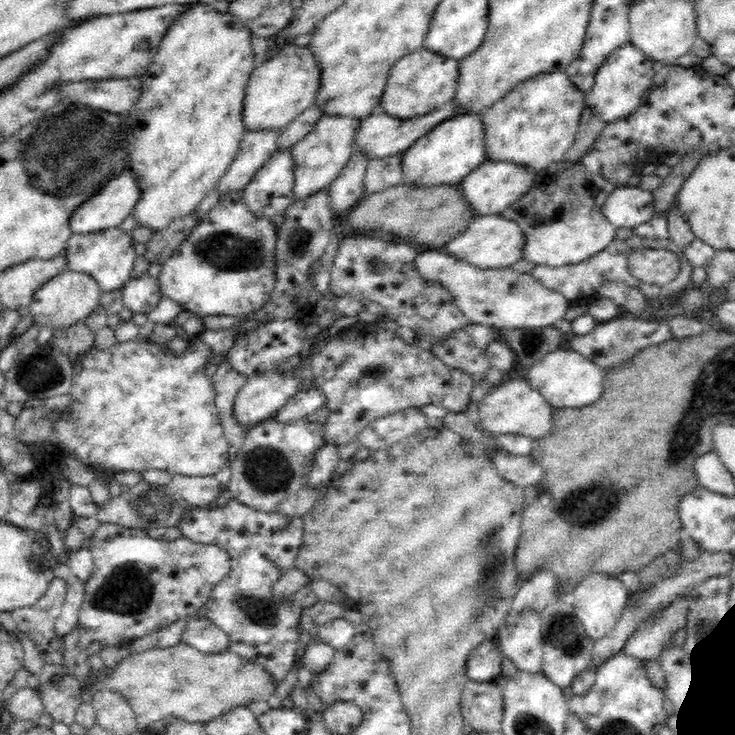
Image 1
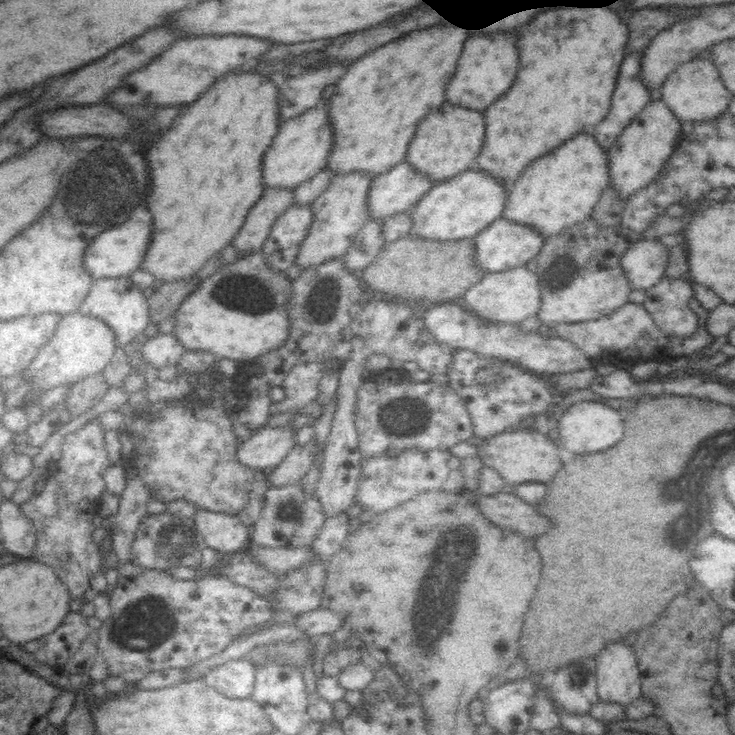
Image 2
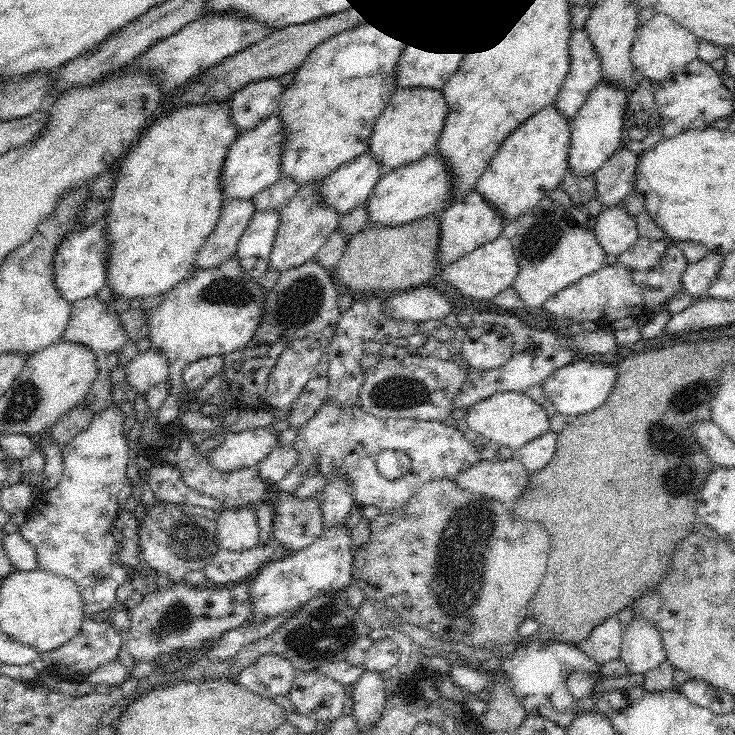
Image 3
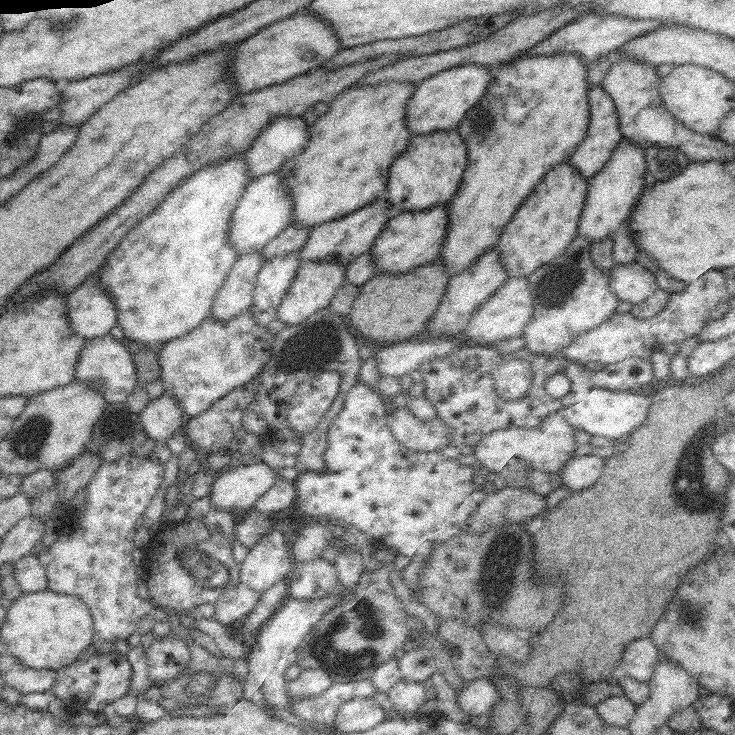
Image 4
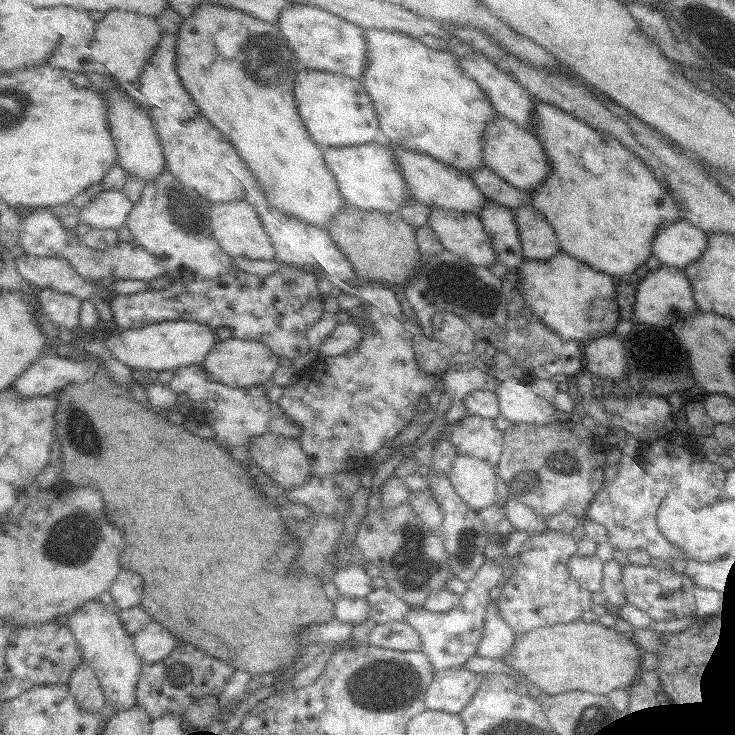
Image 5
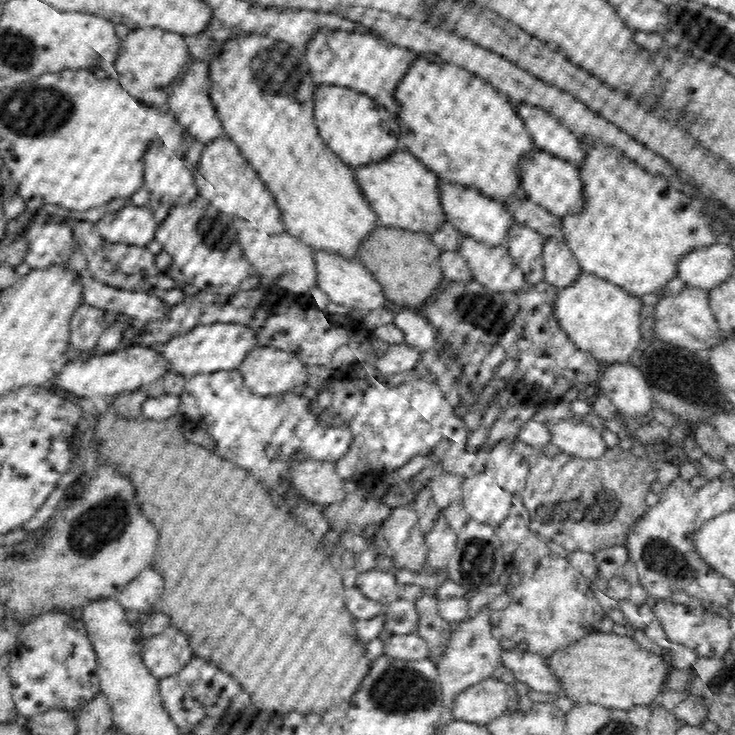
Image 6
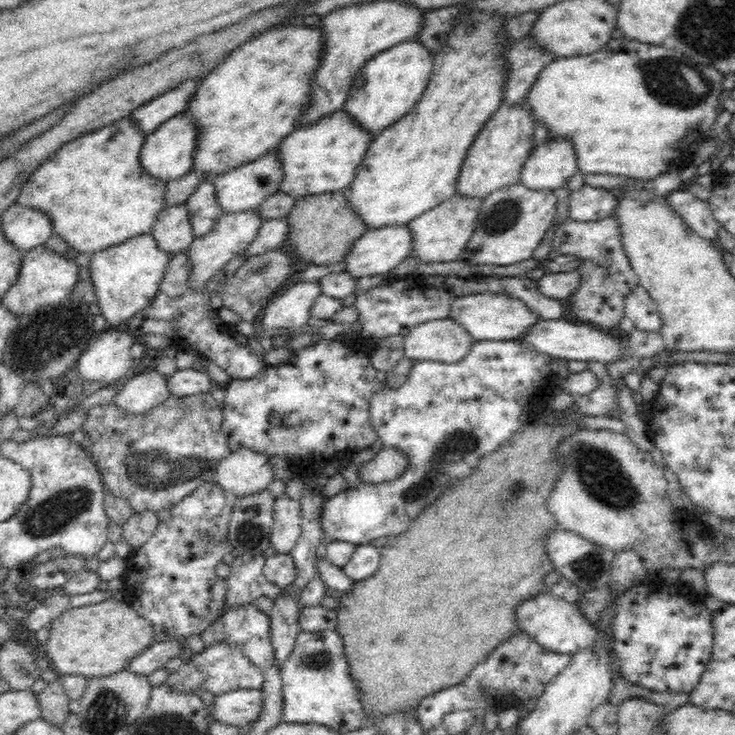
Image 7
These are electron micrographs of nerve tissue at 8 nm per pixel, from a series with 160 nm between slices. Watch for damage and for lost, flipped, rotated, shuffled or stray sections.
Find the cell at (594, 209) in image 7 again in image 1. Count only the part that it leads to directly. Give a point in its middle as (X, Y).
(627, 207)

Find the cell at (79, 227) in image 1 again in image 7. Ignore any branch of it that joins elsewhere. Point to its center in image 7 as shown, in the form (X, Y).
(27, 229)

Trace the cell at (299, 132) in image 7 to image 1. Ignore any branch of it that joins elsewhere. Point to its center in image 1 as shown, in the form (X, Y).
(452, 150)

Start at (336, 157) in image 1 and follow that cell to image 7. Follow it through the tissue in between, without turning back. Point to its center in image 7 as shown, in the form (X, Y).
(209, 254)

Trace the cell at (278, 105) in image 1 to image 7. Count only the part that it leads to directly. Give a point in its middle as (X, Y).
(167, 153)

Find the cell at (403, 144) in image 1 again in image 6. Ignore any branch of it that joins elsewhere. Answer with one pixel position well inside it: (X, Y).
(469, 213)

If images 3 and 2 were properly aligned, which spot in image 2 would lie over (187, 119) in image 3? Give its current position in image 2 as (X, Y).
(215, 119)

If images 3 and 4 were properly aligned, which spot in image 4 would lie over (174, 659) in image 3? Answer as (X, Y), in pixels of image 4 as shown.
(192, 689)

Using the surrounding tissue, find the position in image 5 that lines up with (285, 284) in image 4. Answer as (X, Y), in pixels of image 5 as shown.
(468, 210)

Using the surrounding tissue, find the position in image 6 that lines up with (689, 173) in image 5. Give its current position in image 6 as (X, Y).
(698, 185)

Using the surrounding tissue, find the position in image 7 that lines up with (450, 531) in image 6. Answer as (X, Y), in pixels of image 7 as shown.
(276, 500)

